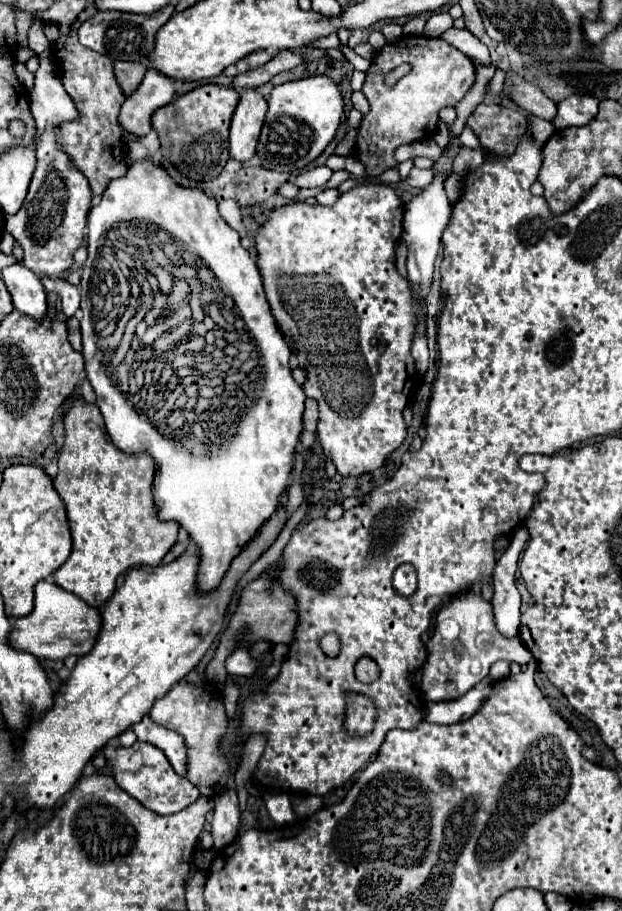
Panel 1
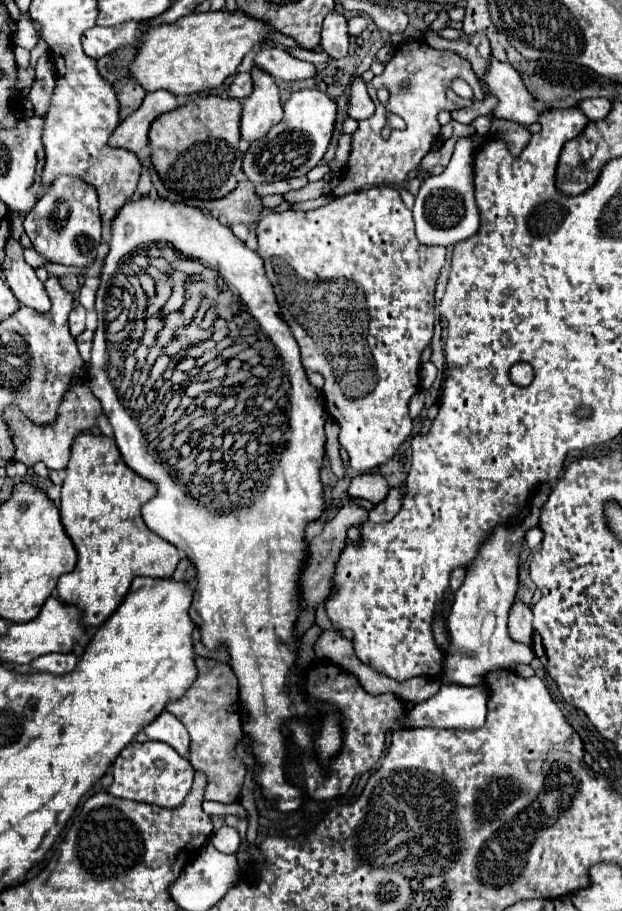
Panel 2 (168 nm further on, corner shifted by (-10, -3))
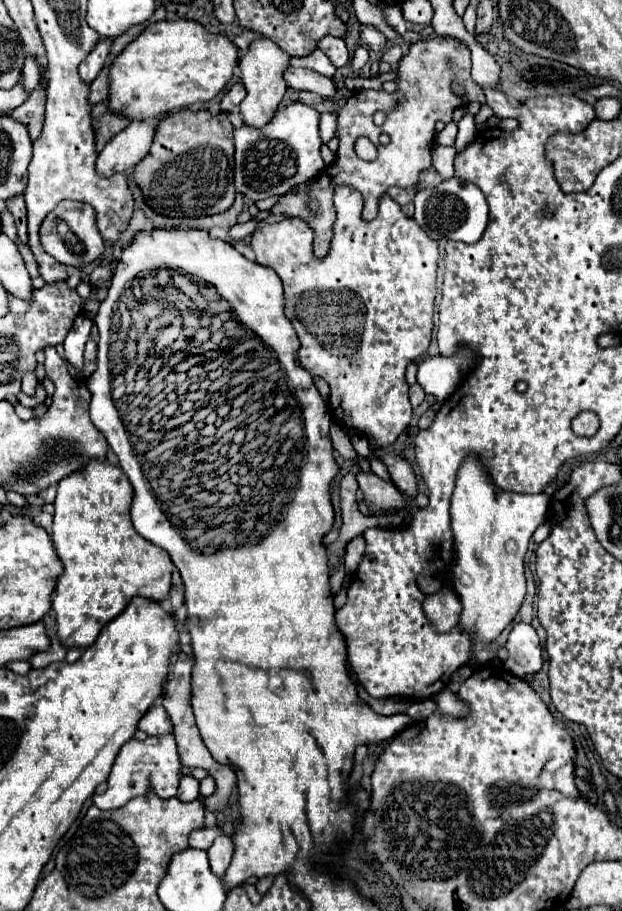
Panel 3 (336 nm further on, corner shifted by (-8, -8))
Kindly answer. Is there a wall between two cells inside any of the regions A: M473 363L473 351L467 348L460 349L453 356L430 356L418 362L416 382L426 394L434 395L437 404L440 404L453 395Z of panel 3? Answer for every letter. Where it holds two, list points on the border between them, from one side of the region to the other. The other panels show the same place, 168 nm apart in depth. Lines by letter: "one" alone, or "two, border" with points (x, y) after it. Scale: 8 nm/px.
A: one

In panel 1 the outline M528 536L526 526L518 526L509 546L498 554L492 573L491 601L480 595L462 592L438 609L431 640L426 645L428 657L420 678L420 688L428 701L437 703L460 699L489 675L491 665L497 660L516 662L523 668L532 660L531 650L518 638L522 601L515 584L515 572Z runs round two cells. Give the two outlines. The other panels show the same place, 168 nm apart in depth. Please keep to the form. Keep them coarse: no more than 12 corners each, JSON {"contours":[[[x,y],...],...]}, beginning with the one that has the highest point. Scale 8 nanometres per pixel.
{"contours":[[[516,528],[497,556],[491,599],[495,627],[519,634],[521,595],[515,572],[529,532]],[[470,592],[435,615],[422,688],[460,699],[497,660],[525,668],[520,638],[495,627],[491,602]]]}

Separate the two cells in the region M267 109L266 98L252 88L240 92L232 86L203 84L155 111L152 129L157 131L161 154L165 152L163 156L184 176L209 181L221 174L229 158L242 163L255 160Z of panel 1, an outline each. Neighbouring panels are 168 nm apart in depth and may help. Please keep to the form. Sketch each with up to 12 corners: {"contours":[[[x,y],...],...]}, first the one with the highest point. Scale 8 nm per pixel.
{"contours":[[[203,84],[153,113],[161,154],[197,182],[228,162],[240,90]],[[241,90],[230,124],[230,158],[255,160],[268,103]]]}

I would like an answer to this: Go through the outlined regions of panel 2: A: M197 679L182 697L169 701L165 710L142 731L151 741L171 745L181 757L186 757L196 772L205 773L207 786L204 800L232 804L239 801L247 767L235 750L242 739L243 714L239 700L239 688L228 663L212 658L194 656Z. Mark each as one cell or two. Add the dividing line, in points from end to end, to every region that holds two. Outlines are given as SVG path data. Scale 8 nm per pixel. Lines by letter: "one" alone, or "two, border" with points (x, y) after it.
A: two, border (165, 710), (168, 710), (182, 724), (188, 734), (188, 757)

